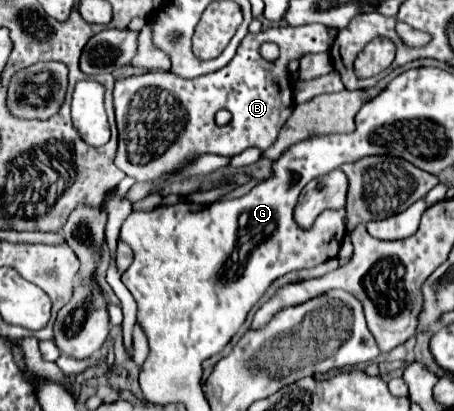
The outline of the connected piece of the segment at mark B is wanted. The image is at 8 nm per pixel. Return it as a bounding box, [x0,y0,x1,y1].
[114,24,332,182]

